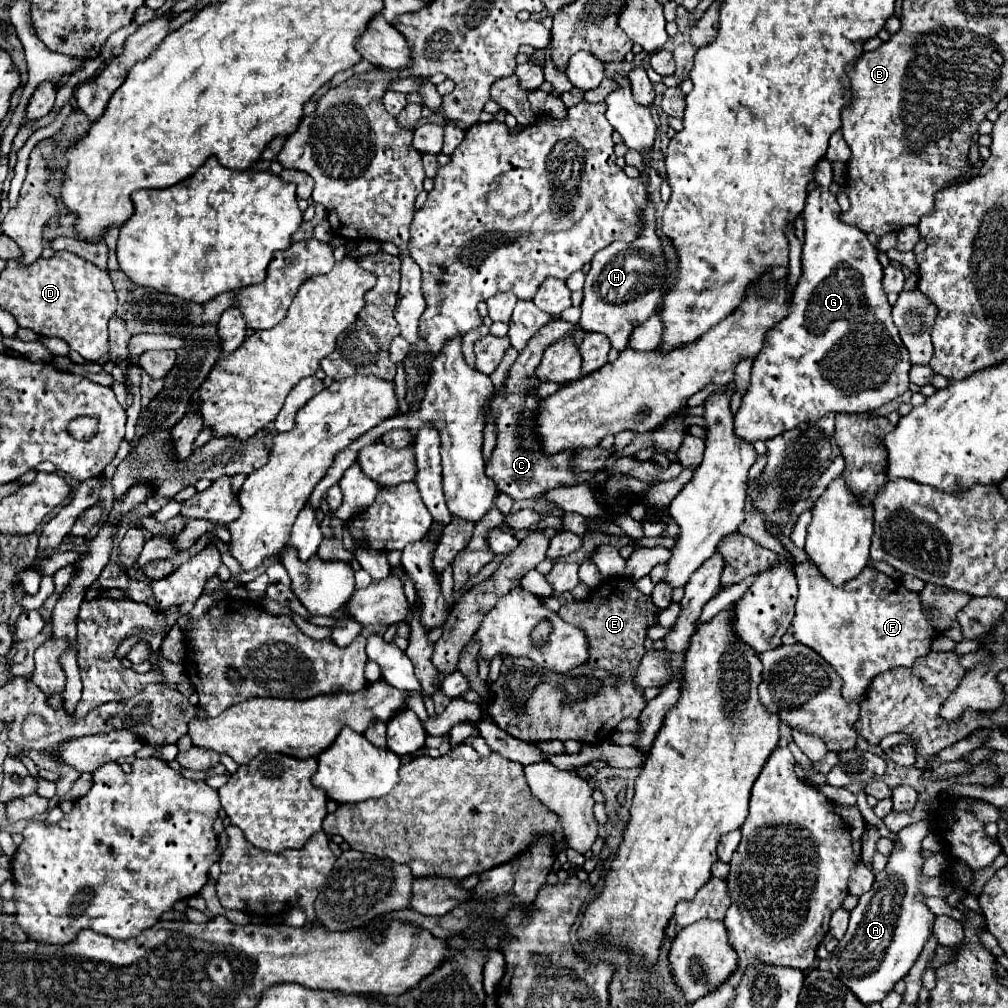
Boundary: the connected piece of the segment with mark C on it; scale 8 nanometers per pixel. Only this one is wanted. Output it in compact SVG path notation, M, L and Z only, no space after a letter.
M552 319L548 325L544 325L528 341L526 349L518 355L516 363L512 365L512 369L508 373L504 391L496 393L490 407L486 409L486 417L492 415L496 419L496 427L498 427L498 445L492 453L492 461L486 463L486 475L498 485L498 489L502 493L510 495L514 501L532 499L554 487L572 485L576 479L576 475L572 473L572 469L568 465L574 453L570 451L570 453L544 455L540 451L538 439L532 435L534 423L536 423L534 413L536 413L538 403L542 403L542 399L536 397L536 387L540 385L540 381L534 375L534 371L540 363L540 357L542 357L542 349L546 349L554 341L560 341L566 334L573 334L574 331L576 331L576 325L568 323L564 319Z

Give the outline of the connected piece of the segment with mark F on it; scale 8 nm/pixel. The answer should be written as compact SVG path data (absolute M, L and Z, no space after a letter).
M812 563L796 565L796 581L798 581L798 601L796 615L792 621L794 637L798 643L812 647L818 655L822 655L842 679L842 697L846 701L860 703L866 697L866 689L872 679L884 671L896 667L912 667L914 661L930 651L930 643L936 637L936 631L926 617L918 593L906 591L894 579L876 571L874 567L866 567L858 577L848 581L844 587L834 587L828 583Z

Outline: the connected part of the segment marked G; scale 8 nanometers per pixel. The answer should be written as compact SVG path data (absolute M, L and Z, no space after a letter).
M822 159L816 167L816 191L806 199L804 207L804 249L802 277L794 289L790 313L766 333L766 341L752 365L752 381L742 397L742 405L734 417L734 433L740 441L768 441L782 431L800 423L816 423L826 413L866 413L882 407L908 391L910 357L890 315L890 303L882 289L882 265L878 263L874 245L858 227L840 221L840 207L830 193L832 163Z

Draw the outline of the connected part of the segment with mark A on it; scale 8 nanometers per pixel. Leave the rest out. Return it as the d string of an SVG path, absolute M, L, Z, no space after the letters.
M928 819L908 825L898 833L900 839L888 857L886 869L876 875L872 889L858 899L858 905L850 915L848 931L844 939L838 941L830 957L830 971L834 977L838 977L866 1007L880 1003L894 989L894 985L906 977L922 953L934 923L934 915L922 899L946 897L952 891L942 877L930 879L922 875L924 855L920 841L928 833L932 833Z

